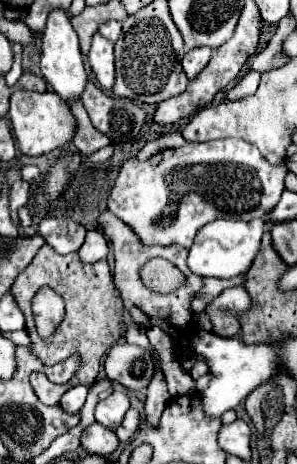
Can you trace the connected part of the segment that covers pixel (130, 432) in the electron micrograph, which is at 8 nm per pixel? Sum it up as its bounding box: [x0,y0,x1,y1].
[115,408,139,442]

